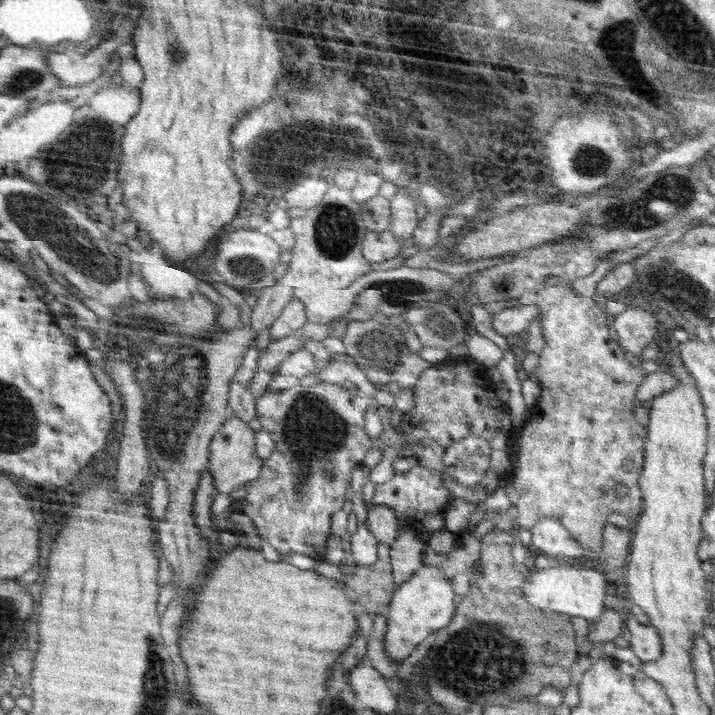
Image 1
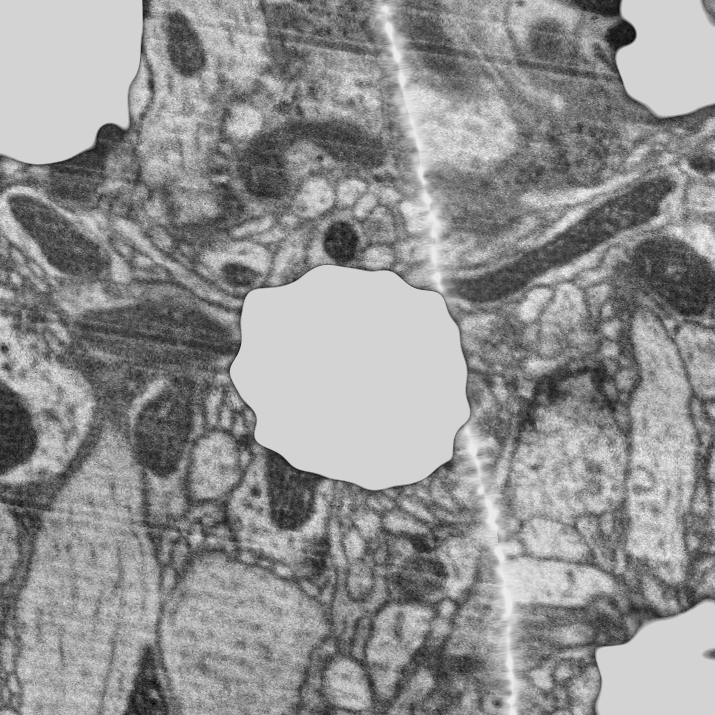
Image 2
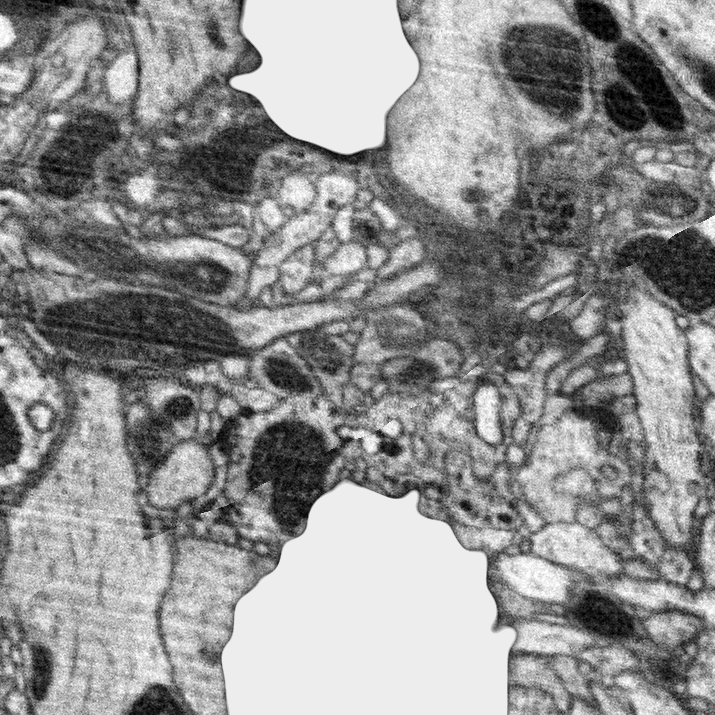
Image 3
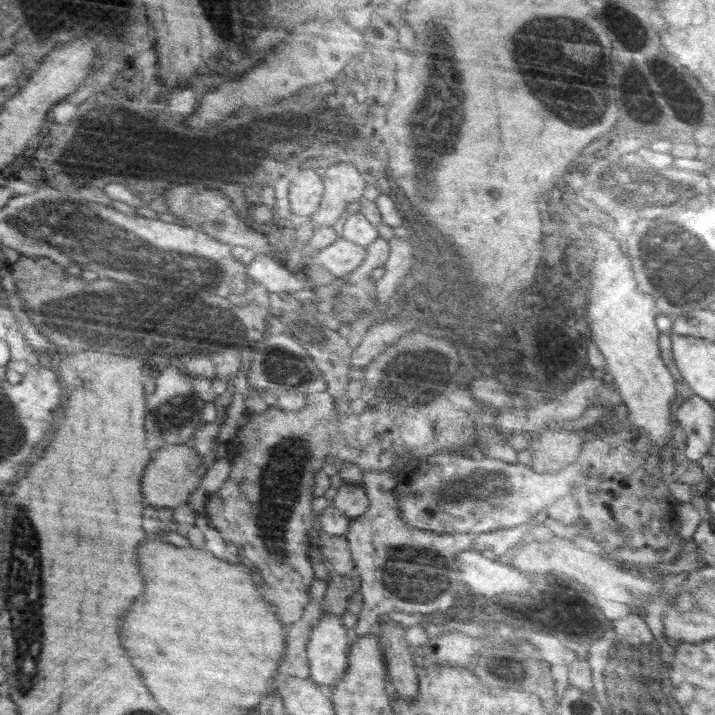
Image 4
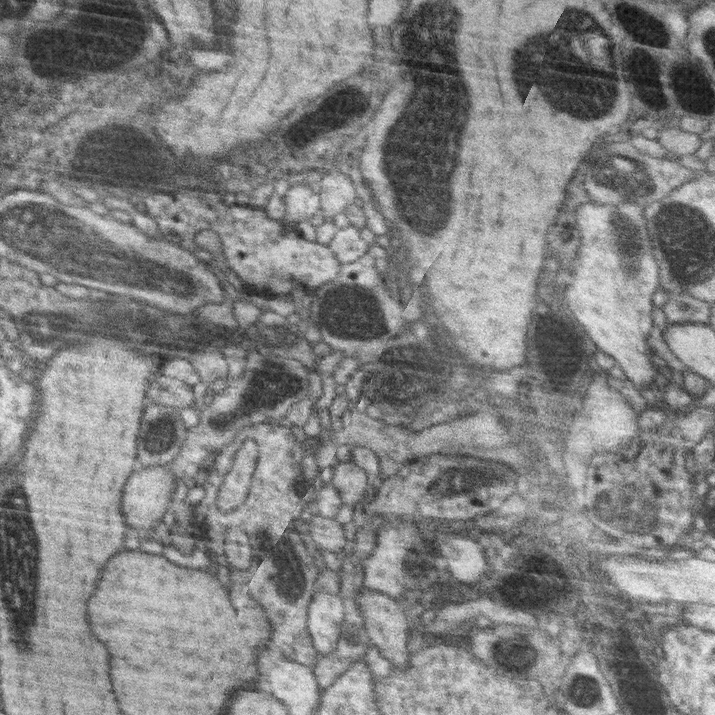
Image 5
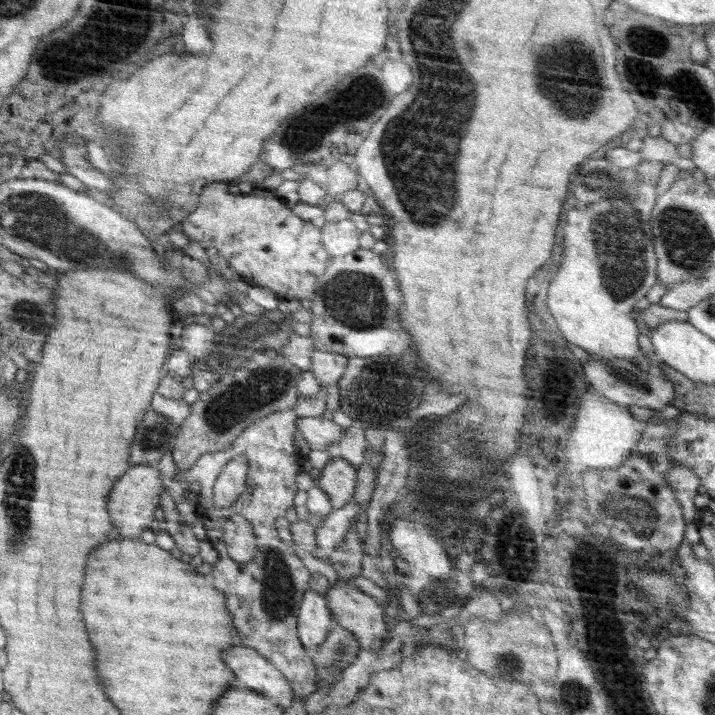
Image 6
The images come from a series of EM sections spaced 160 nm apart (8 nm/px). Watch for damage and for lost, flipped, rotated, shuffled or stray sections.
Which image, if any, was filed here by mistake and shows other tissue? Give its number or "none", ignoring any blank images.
none

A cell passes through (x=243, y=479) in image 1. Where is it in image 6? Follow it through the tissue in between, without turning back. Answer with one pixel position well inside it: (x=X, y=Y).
(x=157, y=627)

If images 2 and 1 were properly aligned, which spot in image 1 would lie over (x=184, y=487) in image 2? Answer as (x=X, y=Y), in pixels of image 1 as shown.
(x=192, y=481)

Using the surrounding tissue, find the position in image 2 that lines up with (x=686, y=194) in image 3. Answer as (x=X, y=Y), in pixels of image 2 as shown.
(x=697, y=180)

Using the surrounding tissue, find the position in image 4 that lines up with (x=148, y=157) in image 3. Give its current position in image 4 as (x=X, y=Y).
(x=160, y=150)

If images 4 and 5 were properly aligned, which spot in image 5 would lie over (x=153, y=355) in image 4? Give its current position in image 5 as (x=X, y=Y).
(x=148, y=365)

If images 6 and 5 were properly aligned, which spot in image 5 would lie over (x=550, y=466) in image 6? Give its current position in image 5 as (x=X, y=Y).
(x=555, y=456)

